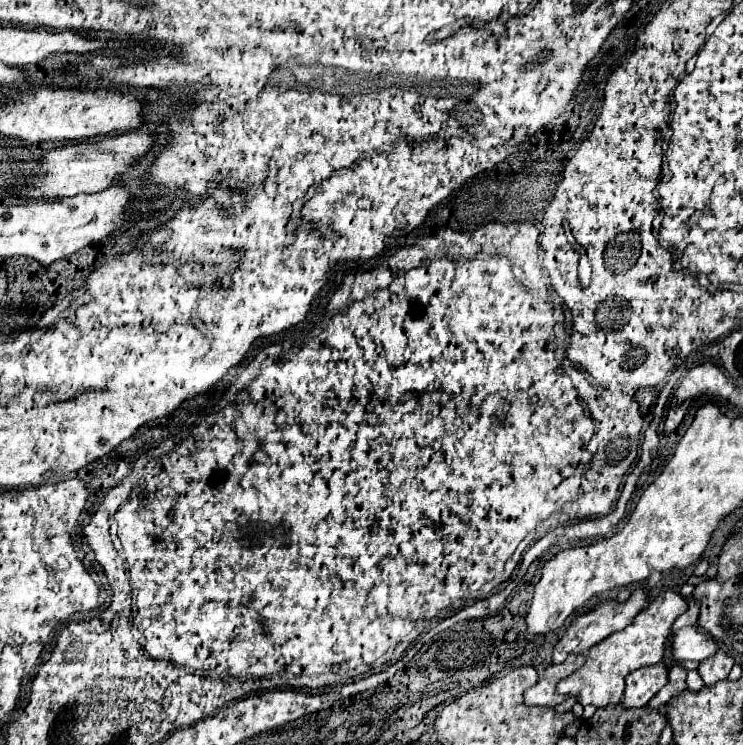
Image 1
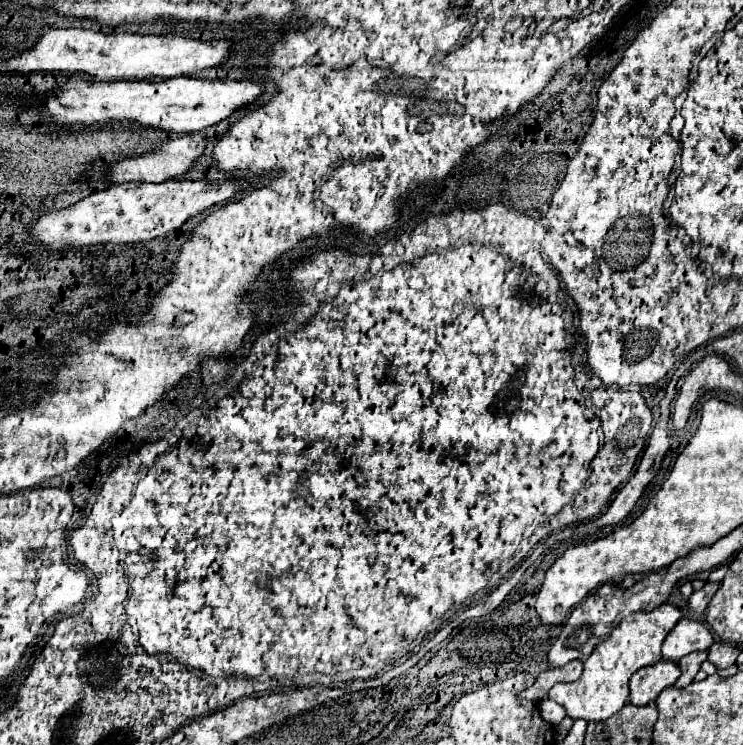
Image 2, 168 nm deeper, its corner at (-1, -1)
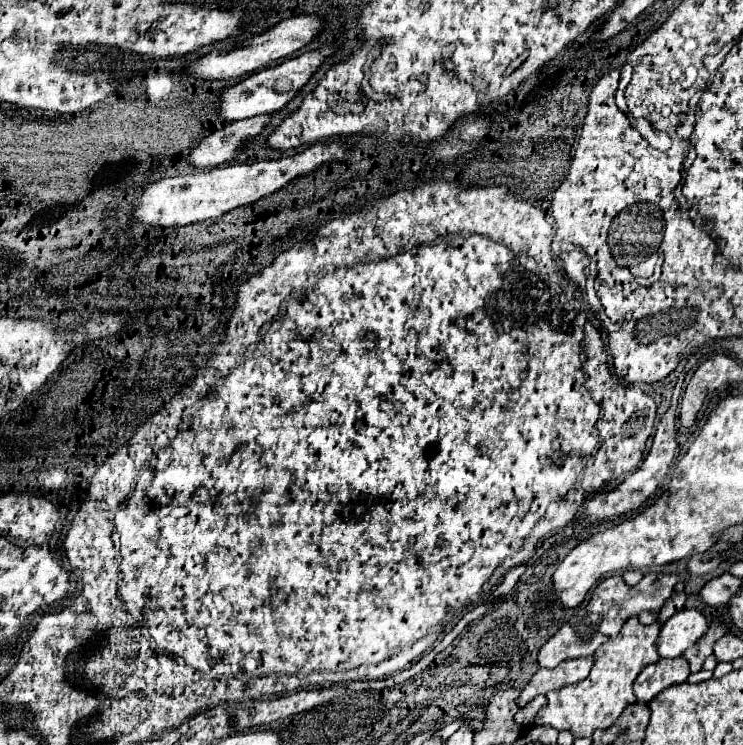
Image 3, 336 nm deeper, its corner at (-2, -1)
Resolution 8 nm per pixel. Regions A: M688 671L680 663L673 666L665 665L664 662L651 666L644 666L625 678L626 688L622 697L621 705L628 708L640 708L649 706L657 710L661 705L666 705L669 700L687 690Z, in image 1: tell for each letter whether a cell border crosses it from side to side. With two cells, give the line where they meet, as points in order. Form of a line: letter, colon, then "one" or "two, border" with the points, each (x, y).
A: two, border (670, 666), (668, 669), (668, 680), (648, 701), (648, 705)

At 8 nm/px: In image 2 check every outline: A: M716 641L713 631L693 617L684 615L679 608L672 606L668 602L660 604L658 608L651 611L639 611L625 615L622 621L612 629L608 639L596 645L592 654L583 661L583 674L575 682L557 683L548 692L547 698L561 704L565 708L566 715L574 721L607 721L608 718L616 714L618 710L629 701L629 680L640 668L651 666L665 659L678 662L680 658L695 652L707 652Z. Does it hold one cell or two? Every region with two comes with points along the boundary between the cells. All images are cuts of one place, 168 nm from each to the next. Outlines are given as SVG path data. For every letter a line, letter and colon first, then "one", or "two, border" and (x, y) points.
A: two, border (685, 615), (671, 628), (663, 639), (660, 647), (663, 658)

